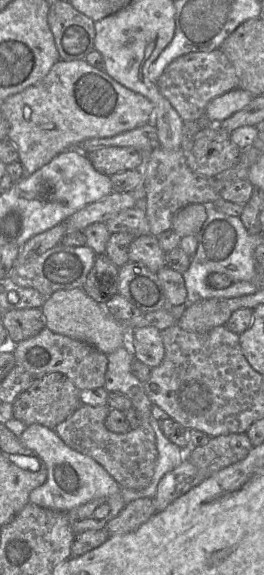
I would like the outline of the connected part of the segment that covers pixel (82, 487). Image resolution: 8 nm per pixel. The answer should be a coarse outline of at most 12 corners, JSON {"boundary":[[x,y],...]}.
{"boundary":[[32,424],[19,441],[47,468],[29,503],[67,513],[120,493],[99,463],[54,430]]}

